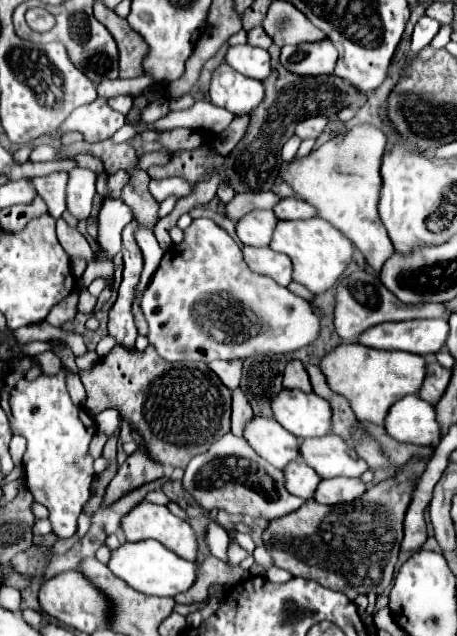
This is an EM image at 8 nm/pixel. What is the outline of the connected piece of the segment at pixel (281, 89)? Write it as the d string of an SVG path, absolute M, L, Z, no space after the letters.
M271 45L267 51L271 55L271 75L261 81L265 87L263 105L259 105L259 107L255 107L255 111L251 111L249 129L243 135L243 139L235 145L235 151L231 151L229 157L221 157L221 155L217 155L217 151L211 145L203 145L199 151L177 151L175 155L171 155L171 163L163 163L163 167L151 167L151 171L147 171L151 179L185 177L193 187L193 193L189 197L179 199L177 207L155 225L155 237L163 251L167 251L171 247L169 229L175 227L177 219L183 213L189 213L193 207L207 205L215 197L215 191L221 185L221 181L229 181L229 185L237 193L271 191L275 185L275 179L279 175L279 167L283 163L279 151L285 145L285 141L293 135L299 115L301 115L301 121L307 117L315 117L315 115L335 117L337 111L343 107L361 107L365 103L365 97L359 95L359 91L355 87L351 87L349 83L345 83L343 79L339 79L335 75L329 75L329 77L327 75L319 75L319 77L293 75L293 73L285 71L283 65L279 63L279 47L277 45Z

